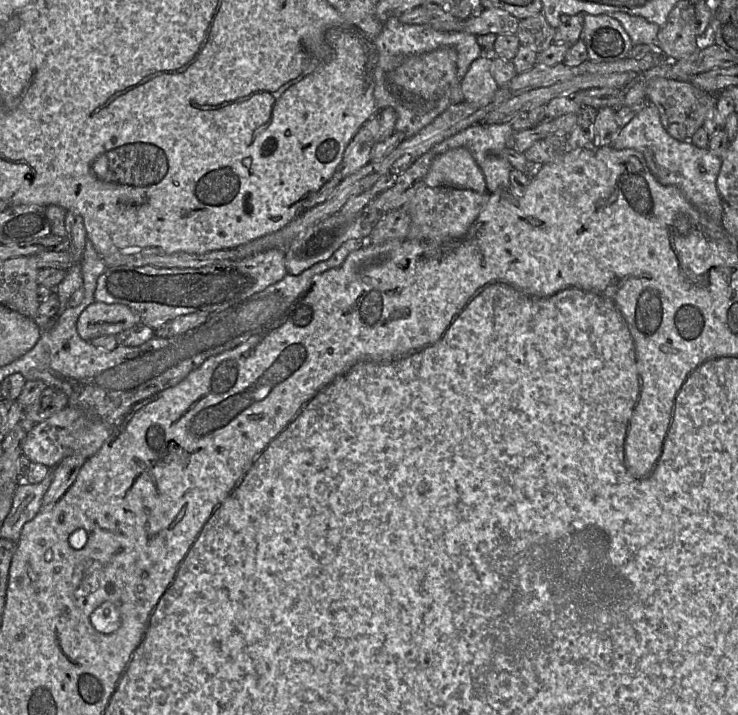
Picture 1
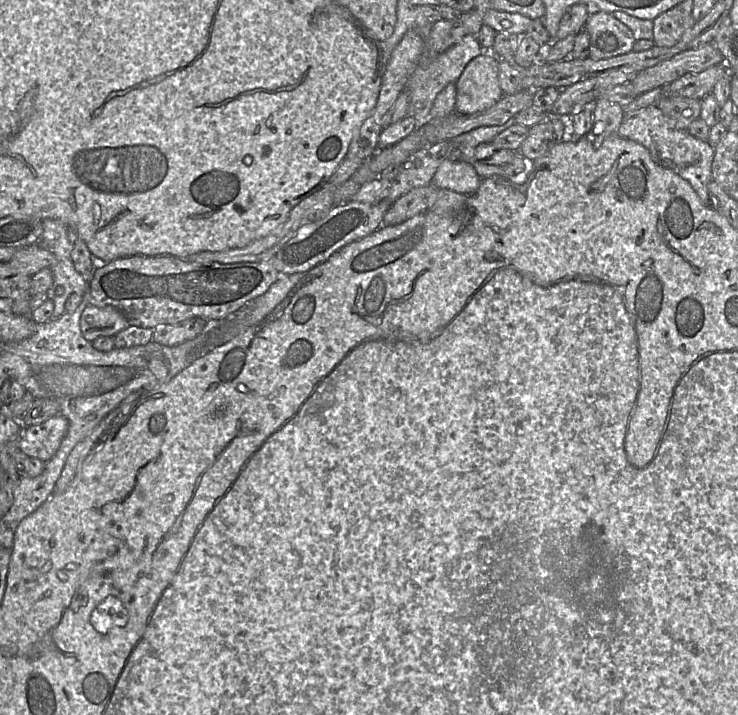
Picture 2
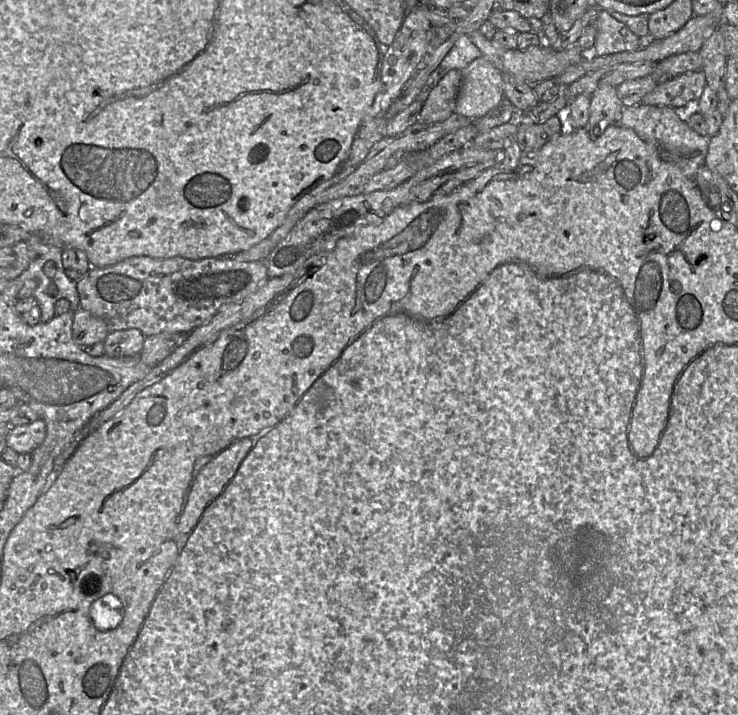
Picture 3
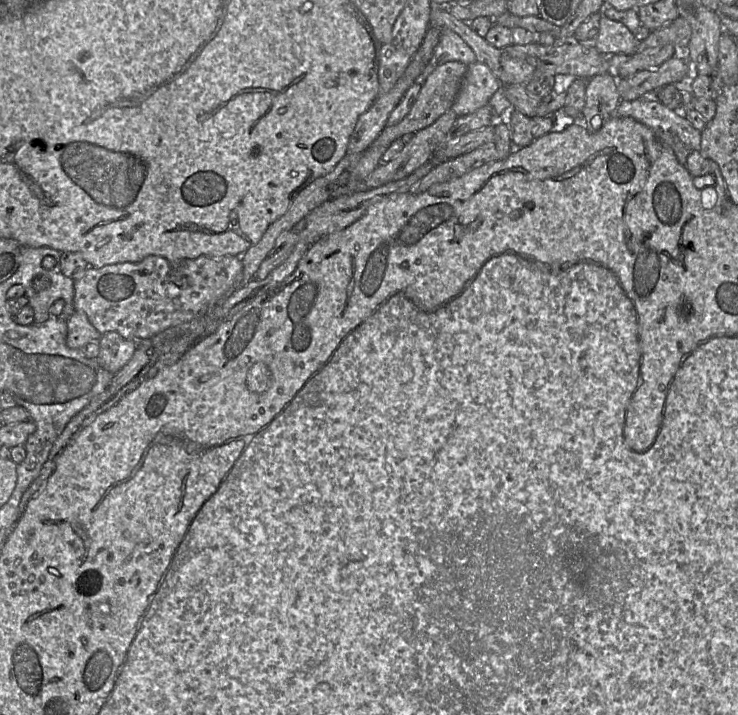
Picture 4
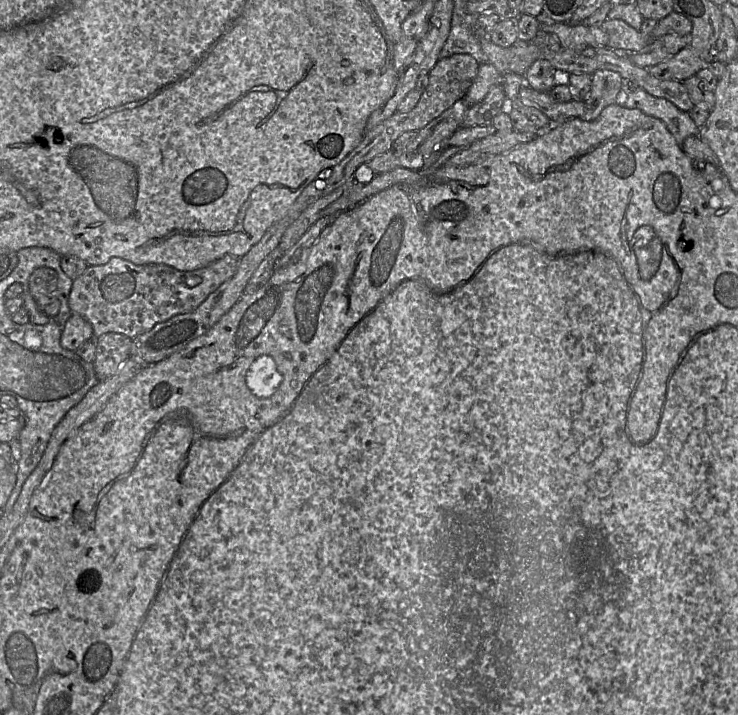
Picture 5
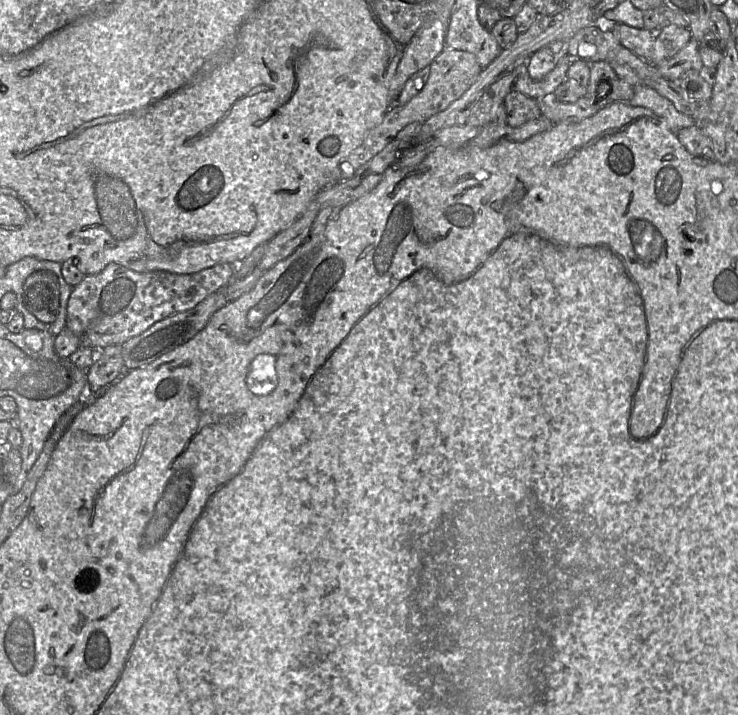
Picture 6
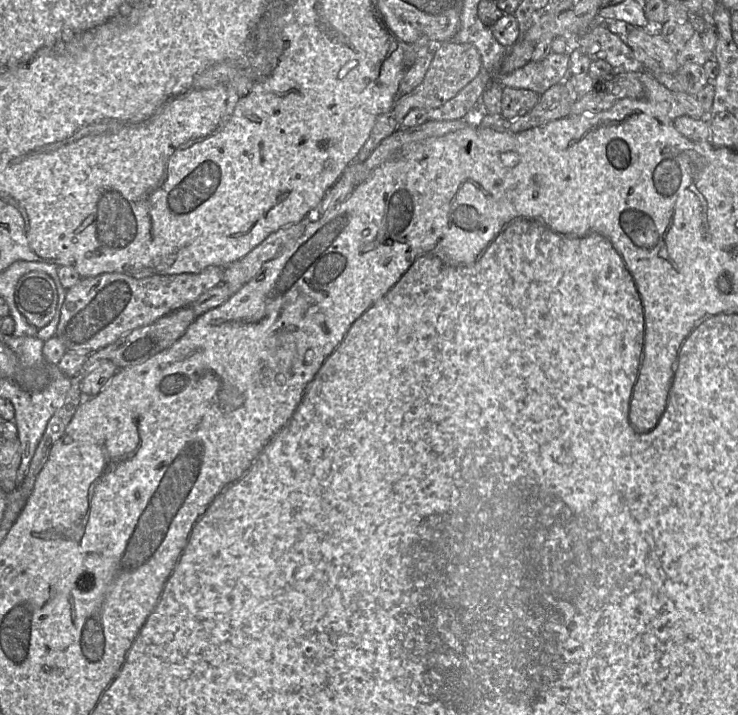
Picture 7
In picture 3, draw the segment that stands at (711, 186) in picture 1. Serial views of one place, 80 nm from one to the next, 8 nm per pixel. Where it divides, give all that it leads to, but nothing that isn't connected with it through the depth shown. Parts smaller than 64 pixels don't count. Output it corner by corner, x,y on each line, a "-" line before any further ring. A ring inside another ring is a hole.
638,105
625,107
619,125
632,129
642,140
656,148
660,158
678,167
685,176
695,180
697,170
705,165
710,137
696,133
685,120
686,108

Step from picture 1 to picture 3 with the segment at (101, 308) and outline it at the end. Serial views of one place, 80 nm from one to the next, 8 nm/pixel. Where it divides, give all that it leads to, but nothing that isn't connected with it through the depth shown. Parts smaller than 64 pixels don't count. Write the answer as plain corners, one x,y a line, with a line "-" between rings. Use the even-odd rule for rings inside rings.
78,309
73,318
72,335
76,344
86,347
103,342
109,334
106,323
84,309

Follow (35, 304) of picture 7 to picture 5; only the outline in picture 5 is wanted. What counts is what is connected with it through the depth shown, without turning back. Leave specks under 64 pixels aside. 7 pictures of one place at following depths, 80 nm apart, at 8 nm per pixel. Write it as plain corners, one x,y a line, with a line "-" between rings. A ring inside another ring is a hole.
41,267
34,270
29,278
29,289
38,308
50,318
55,318
61,308
61,302
58,298
53,297
52,293
57,288
58,276
55,270
49,267

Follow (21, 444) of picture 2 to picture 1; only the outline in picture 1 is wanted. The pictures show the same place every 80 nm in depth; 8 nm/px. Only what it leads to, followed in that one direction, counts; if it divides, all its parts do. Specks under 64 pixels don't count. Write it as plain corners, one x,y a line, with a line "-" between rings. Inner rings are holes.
66,406
60,412
36,424
27,434
23,454
32,463
54,469
65,458
80,454
86,459
95,455
112,433
112,425
80,408

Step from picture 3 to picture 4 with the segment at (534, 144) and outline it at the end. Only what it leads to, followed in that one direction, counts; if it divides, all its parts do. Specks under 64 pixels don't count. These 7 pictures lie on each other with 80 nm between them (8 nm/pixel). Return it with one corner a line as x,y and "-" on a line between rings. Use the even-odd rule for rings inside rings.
516,109
510,114
510,129
515,148
531,145
537,139
552,132
553,126
553,116
528,117

